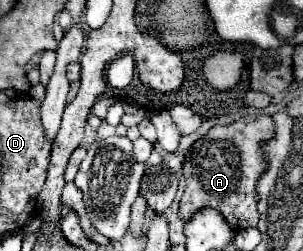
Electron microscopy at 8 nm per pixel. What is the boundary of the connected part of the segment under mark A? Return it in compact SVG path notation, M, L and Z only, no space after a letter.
M245 115L231 125L213 127L193 145L185 159L183 175L187 179L187 189L179 203L179 217L187 219L197 209L211 207L217 209L233 229L257 227L257 181L267 169L263 143L273 137L275 123L271 115Z

